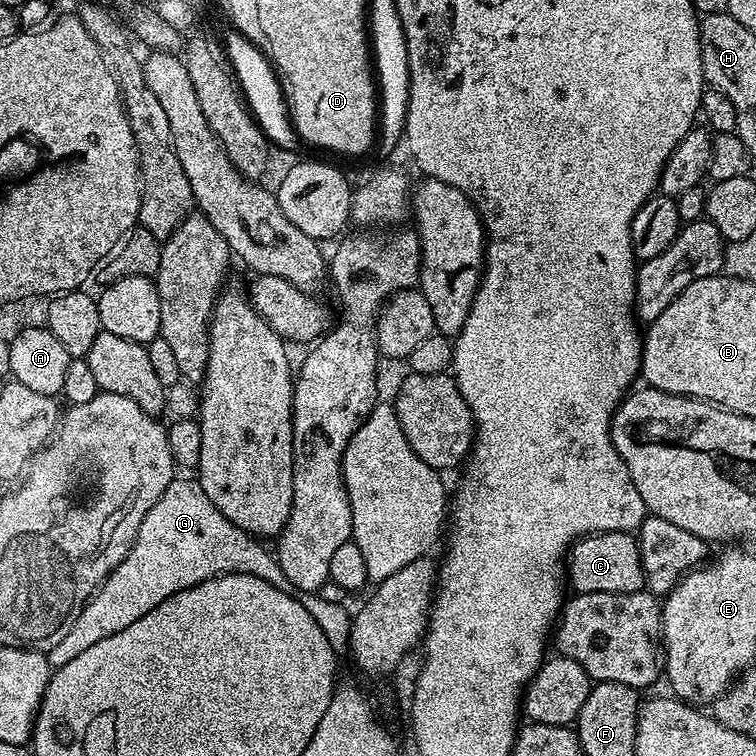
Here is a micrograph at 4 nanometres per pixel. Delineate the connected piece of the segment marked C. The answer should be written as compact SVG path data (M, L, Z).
M594 532L590 536L579 537L566 557L566 580L576 594L630 594L641 591L644 588L644 571L637 537L632 532Z

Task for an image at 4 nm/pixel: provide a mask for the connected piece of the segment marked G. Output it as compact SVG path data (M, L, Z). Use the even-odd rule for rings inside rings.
M172 479L170 486L166 486L166 490L162 490L162 498L158 498L158 502L154 502L154 506L150 506L150 510L146 510L146 518L142 518L142 526L138 526L138 534L134 538L126 558L122 558L120 565L110 572L108 577L100 583L99 588L92 593L82 614L78 614L78 622L74 622L74 626L70 626L66 638L62 638L62 642L58 642L58 646L54 646L47 652L48 664L54 670L66 666L66 662L78 658L78 654L82 654L82 650L86 650L86 646L94 646L94 642L102 642L102 638L110 638L110 634L118 634L118 630L126 630L126 626L130 626L130 622L138 622L138 618L142 618L142 614L150 614L150 610L154 610L154 606L166 602L166 598L187 588L198 586L207 580L213 580L218 575L250 574L254 578L262 578L266 582L270 582L270 586L287 589L289 587L288 579L286 574L282 574L275 555L269 549L267 552L260 544L263 543L257 537L234 526L234 522L230 522L230 518L226 518L226 514L222 514L222 510L218 510L214 506L214 502L210 502L210 498L206 498L199 479Z

